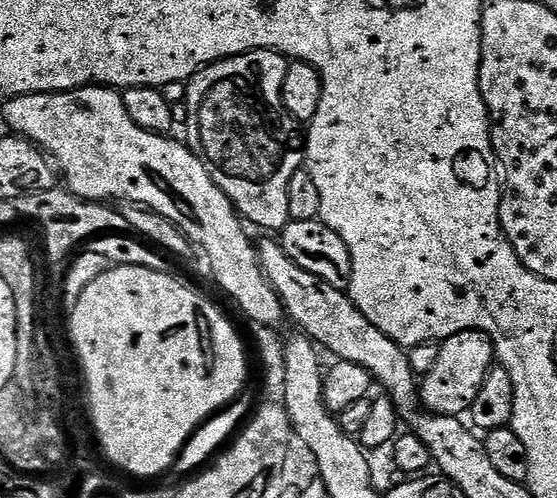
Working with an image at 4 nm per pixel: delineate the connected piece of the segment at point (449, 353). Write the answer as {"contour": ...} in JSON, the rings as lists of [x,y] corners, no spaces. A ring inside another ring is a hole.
{"contour":[[[480,330],[458,332],[439,343],[438,360],[434,360],[434,368],[423,375],[418,386],[418,398],[425,411],[434,414],[451,414],[460,416],[471,411],[474,396],[478,396],[478,388],[482,388],[482,380],[486,380],[488,371],[494,365],[494,347],[492,341]]]}

